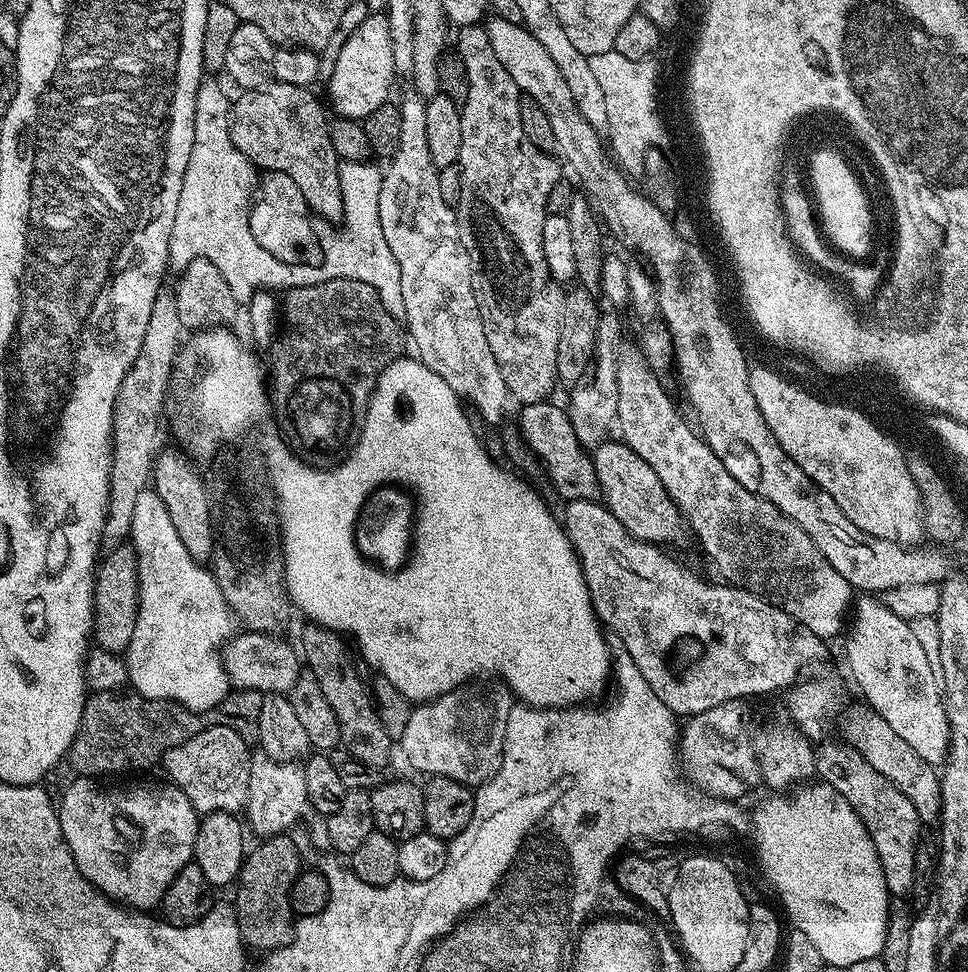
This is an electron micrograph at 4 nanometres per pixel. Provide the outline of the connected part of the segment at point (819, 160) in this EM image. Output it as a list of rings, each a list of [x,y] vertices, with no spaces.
[[[820,148],[811,153],[812,184],[810,192],[814,197],[814,208],[818,213],[818,224],[826,237],[827,243],[836,252],[849,258],[864,258],[874,248],[873,205],[868,204],[868,196],[860,185],[854,169],[840,152],[832,148]]]

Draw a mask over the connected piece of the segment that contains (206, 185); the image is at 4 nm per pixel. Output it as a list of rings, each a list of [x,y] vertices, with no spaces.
[[[204,78],[198,86],[194,106],[194,146],[190,150],[190,162],[186,162],[182,194],[178,194],[178,214],[174,214],[174,230],[170,230],[168,263],[173,269],[183,270],[196,258],[209,259],[222,270],[222,278],[226,278],[226,286],[230,286],[237,302],[248,302],[260,289],[287,290],[294,288],[294,281],[286,280],[289,265],[262,250],[259,235],[250,230],[248,217],[258,176],[252,161],[242,154],[242,150],[238,150],[238,146],[234,146],[230,138],[230,96],[224,93],[223,86],[216,80],[219,79]]]

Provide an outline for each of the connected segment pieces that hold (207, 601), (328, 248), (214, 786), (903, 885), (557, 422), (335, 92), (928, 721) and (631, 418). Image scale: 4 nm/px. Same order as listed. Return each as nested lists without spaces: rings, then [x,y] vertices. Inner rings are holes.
[[[147,486],[138,494],[130,543],[136,552],[140,575],[138,622],[134,626],[134,638],[130,638],[126,653],[131,687],[151,700],[172,700],[190,712],[209,712],[217,708],[230,693],[222,646],[234,635],[232,609],[224,601],[222,590],[216,585],[215,575],[209,569],[207,572],[204,569],[207,567],[195,560],[182,538],[178,538],[178,530],[174,530],[174,522],[170,522],[170,514],[166,506],[162,506],[162,498],[158,498],[151,487]]]
[[[350,162],[340,165],[340,186],[344,218],[339,227],[324,222],[319,225],[320,252],[324,260],[318,267],[324,272],[399,272],[390,246],[382,234],[378,218],[378,190],[382,190],[382,172],[372,162]]]
[[[213,724],[204,728],[197,736],[174,746],[164,756],[162,768],[168,771],[167,779],[190,798],[197,813],[239,813],[248,807],[250,794],[250,762],[253,753],[235,727]]]
[[[839,744],[815,745],[816,776],[823,783],[829,784],[834,791],[842,794],[846,802],[858,814],[858,818],[866,826],[868,836],[874,842],[874,850],[880,859],[884,882],[889,893],[896,898],[904,898],[913,891],[913,884],[918,877],[916,870],[916,839],[920,836],[922,823],[918,810],[910,798],[884,798],[882,802],[882,788],[868,788],[868,776],[852,776],[852,756],[846,754],[846,746]],[[892,864],[900,864],[896,872],[892,872]]]
[[[539,400],[536,404],[526,404],[519,409],[518,427],[529,451],[540,461],[543,471],[548,471],[556,492],[561,501],[595,500],[600,496],[600,483],[596,477],[596,468],[592,465],[591,455],[584,445],[578,442],[574,434],[574,426],[570,422],[567,411],[548,400]]]
[[[373,11],[358,26],[358,30],[354,30],[354,34],[350,34],[350,38],[346,38],[346,42],[342,42],[342,51],[338,54],[338,62],[334,62],[334,74],[330,74],[330,78],[326,82],[328,88],[328,96],[332,99],[332,104],[336,107],[334,110],[336,116],[344,116],[347,120],[359,120],[363,122],[374,110],[378,110],[378,106],[389,103],[392,92],[392,83],[396,80],[398,69],[394,62],[394,46],[390,38],[390,26],[388,25],[388,17],[383,11]]]
[[[859,597],[854,604],[854,622],[846,637],[846,658],[852,676],[867,701],[888,726],[909,744],[918,756],[935,768],[948,754],[949,723],[942,689],[936,686],[928,661],[910,622],[898,618],[879,599]]]
[[[621,351],[616,358],[616,373],[618,374],[616,418],[623,443],[629,444],[634,454],[638,454],[646,463],[652,465],[654,474],[658,474],[662,486],[666,486],[670,498],[680,510],[681,517],[687,523],[688,520],[692,523],[692,530],[700,539],[705,554],[712,559],[713,566],[724,575],[721,577],[737,588],[747,588],[750,592],[771,598],[785,612],[791,614],[797,624],[808,628],[825,642],[831,641],[831,636],[838,635],[840,631],[843,633],[846,628],[844,611],[848,608],[848,612],[853,603],[854,590],[850,582],[846,582],[846,578],[842,578],[842,574],[838,574],[838,570],[834,570],[834,566],[826,562],[822,550],[814,546],[806,530],[802,530],[796,522],[786,518],[786,514],[782,514],[770,502],[763,500],[759,492],[749,485],[748,489],[746,485],[739,484],[732,477],[731,470],[720,461],[723,459],[718,453],[698,435],[695,427],[692,429],[680,417],[679,410],[664,393],[664,388],[656,377],[659,375],[643,352]]]

